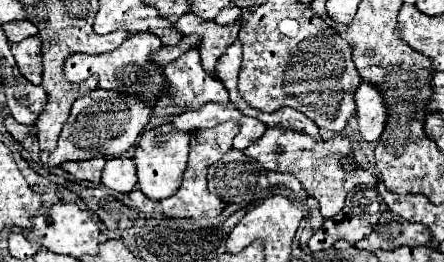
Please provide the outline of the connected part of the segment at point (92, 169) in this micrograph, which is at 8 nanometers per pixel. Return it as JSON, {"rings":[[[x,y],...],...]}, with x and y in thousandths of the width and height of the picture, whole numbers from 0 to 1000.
{"rings":[[[209,599],[196,615],[146,615],[137,637],[169,683],[169,691],[196,691],[209,706],[227,698],[227,653],[232,653],[236,607],[232,599]]]}

